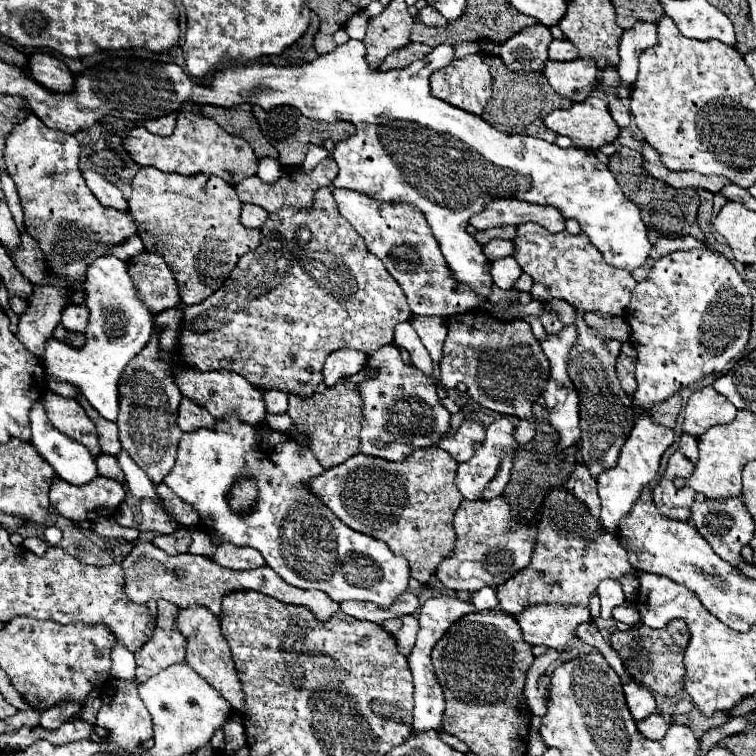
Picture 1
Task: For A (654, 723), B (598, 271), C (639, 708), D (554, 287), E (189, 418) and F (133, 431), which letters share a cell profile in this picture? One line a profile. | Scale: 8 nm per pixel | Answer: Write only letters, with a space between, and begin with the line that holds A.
A
B D
C
E
F

